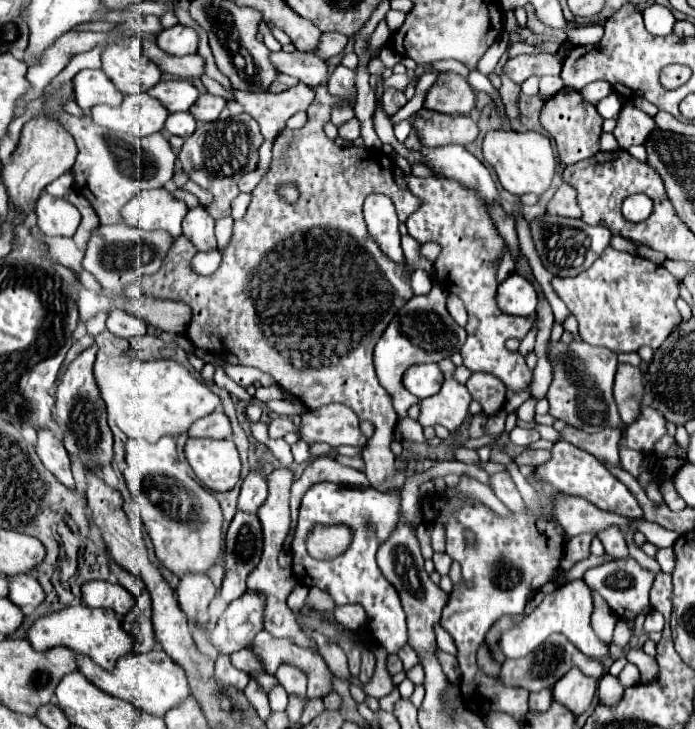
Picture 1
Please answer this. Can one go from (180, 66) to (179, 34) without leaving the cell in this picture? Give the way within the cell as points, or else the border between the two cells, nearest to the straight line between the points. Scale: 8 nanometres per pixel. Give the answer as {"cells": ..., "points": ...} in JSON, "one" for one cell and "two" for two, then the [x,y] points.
{"cells":"two","points":[[155,38],[158,47],[170,55],[184,56],[197,52]]}

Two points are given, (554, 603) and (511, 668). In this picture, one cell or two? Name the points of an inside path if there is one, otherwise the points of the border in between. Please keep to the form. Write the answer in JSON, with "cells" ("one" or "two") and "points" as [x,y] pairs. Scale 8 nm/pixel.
{"cells":"two","points":[[507,658],[521,659],[526,657],[528,653],[537,649],[548,639]]}

